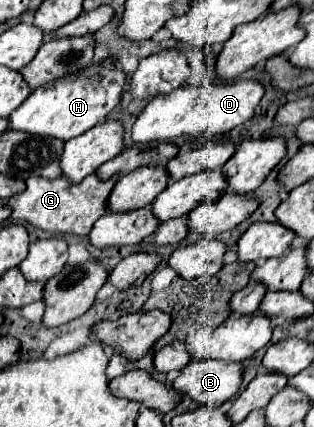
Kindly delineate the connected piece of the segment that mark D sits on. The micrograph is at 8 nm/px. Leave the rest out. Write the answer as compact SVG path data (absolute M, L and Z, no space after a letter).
M242 80L236 84L200 84L182 86L170 94L156 96L138 116L132 126L132 140L136 144L168 142L180 136L200 136L200 134L226 134L232 128L244 124L254 116L264 88L258 82Z

